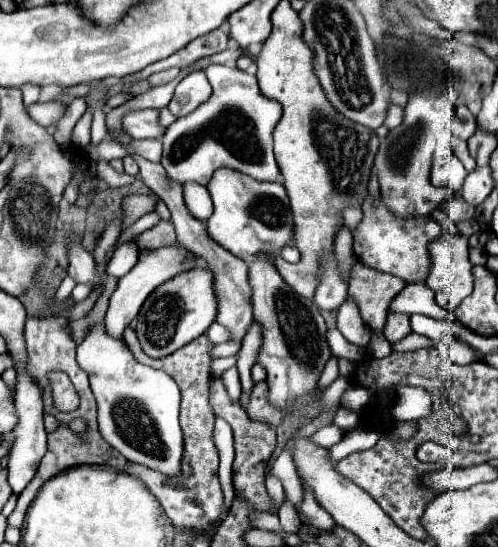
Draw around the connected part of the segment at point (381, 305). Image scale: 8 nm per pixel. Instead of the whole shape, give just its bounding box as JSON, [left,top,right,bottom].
[348,262,404,328]

